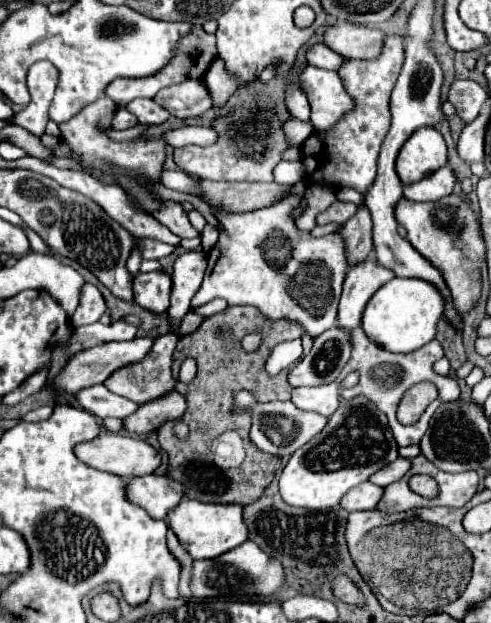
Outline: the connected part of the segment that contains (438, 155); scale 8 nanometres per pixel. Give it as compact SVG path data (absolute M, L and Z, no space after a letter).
M418 129L400 149L396 171L402 183L414 183L444 167L448 149L444 137L436 129Z

